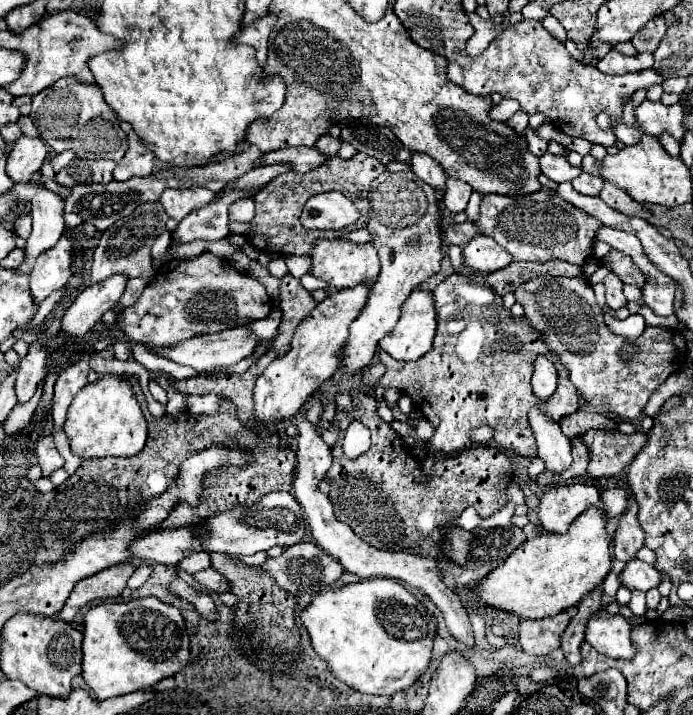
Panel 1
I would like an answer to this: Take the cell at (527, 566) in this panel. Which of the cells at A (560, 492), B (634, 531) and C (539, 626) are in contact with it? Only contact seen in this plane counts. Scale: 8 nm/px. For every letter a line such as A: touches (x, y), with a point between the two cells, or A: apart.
A: touches (573, 521)
B: touches (612, 547)
C: touches (543, 617)

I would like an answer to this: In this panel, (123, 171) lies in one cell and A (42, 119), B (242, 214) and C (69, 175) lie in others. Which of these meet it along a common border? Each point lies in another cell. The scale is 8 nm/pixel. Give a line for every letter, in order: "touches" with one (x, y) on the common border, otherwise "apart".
A: touches (126, 150)
B: apart
C: touches (112, 171)

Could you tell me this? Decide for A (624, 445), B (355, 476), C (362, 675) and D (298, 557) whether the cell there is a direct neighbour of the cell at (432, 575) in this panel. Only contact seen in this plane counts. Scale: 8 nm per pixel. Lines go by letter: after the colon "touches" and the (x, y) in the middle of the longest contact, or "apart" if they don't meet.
A: apart
B: touches (368, 542)
C: touches (386, 578)
D: touches (330, 555)

